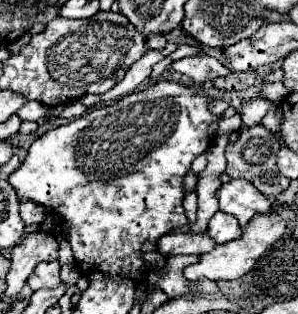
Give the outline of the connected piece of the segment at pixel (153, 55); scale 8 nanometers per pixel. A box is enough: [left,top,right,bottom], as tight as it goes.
[79,43,178,107]

